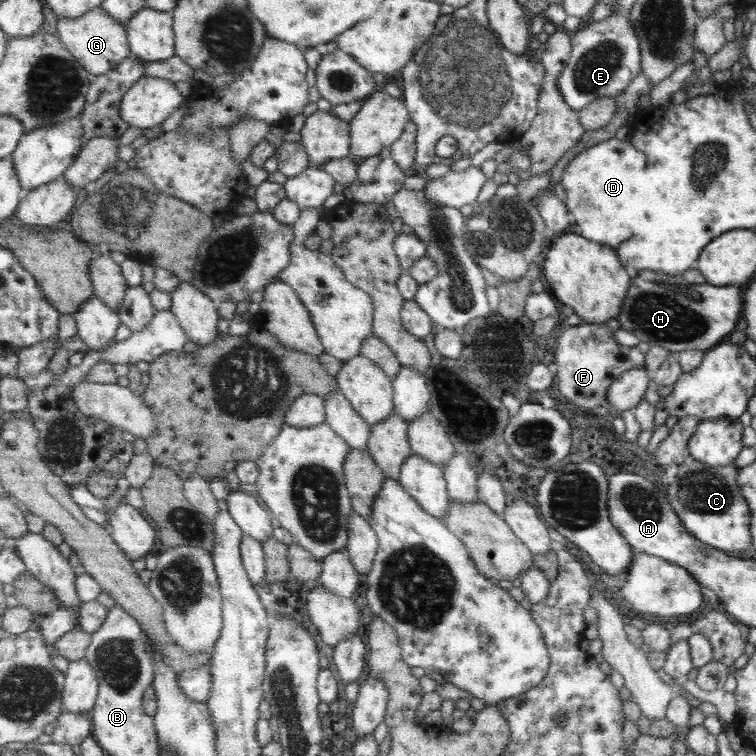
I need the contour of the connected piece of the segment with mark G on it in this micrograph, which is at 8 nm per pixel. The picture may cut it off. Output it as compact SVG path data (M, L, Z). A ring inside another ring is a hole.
M103 8L90 10L79 18L60 17L57 33L65 48L94 75L107 74L133 53L126 26Z

